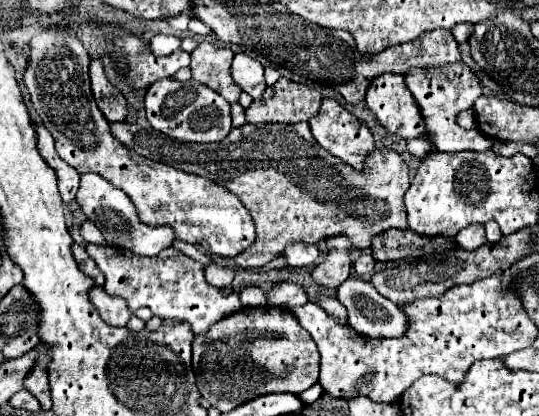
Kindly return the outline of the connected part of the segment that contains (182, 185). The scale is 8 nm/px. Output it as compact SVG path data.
M45 28L31 38L29 46L29 66L23 82L31 94L35 112L55 138L55 148L61 160L73 166L79 174L95 172L121 188L137 206L143 222L153 226L169 224L175 228L175 238L199 244L211 254L235 258L235 254L255 240L251 214L235 194L197 174L187 174L165 162L143 158L117 142L109 130L109 122L95 104L89 82L89 54L75 36Z

